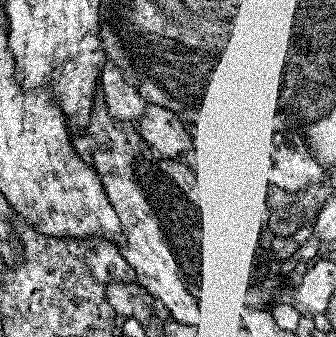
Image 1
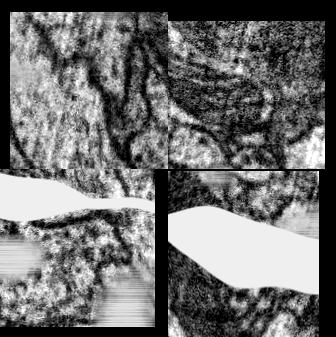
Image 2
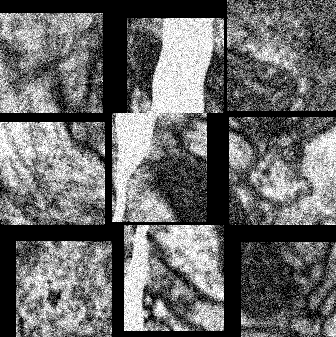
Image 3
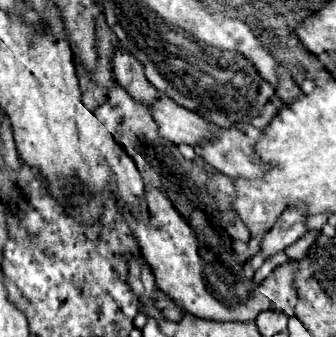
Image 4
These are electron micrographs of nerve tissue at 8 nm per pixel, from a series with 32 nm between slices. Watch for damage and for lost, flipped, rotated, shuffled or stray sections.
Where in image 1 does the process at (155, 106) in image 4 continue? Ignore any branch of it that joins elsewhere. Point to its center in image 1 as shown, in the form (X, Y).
(164, 130)

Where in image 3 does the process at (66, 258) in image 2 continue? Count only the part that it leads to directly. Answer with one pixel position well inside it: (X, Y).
(67, 289)

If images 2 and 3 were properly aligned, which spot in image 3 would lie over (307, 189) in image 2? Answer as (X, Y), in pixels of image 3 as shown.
(335, 206)

